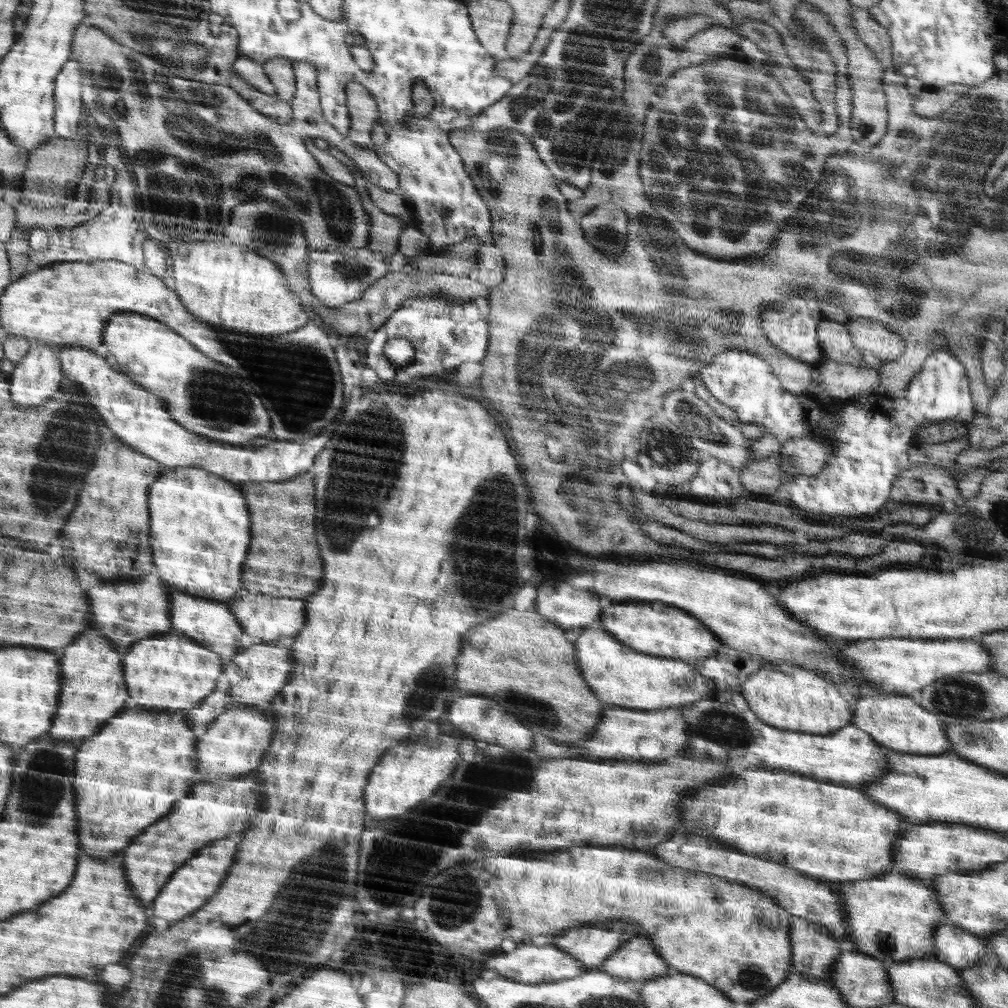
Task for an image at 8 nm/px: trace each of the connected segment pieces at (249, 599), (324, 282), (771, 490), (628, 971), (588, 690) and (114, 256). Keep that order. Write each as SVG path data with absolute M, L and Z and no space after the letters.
M242 594L240 598L230 602L234 615L243 627L243 632L250 636L257 636L267 643L276 641L280 636L294 636L306 626L307 613L306 601L284 598L270 598L270 596L252 596L252 594Z
M367 246L332 251L311 250L308 266L311 292L326 307L343 306L345 303L359 300L367 288L370 288L378 279L385 278L389 274L388 266L388 259L383 256L383 253L372 252Z
M768 457L747 464L738 470L741 483L747 492L751 494L762 494L777 496L778 488L786 480L793 477L784 472L779 460Z
M640 934L613 952L602 966L602 970L616 980L631 980L642 985L672 972L654 943Z
M511 609L504 612L504 616L496 616L496 620L488 620L488 624L480 624L480 628L472 628L472 632L468 632L468 644L464 644L464 652L458 658L460 668L457 670L457 683L461 697L492 697L526 728L559 743L571 745L590 739L608 707L584 679L578 663L578 647L574 650L574 644L564 638L564 630L554 626L554 622L535 610L520 612Z
M114 134L112 138L107 138L106 144L108 149L104 152L105 164L110 164L117 170L117 181L112 187L113 201L110 208L83 226L52 230L51 245L48 250L42 252L31 250L31 266L26 271L26 277L40 268L68 261L106 262L107 260L118 260L135 265L140 270L147 269L144 248L146 240L134 240L134 238L140 238L142 224L140 224L140 210L136 206L136 186L132 182L132 174L126 168L122 152L118 150L118 146L122 147L121 138L118 134Z

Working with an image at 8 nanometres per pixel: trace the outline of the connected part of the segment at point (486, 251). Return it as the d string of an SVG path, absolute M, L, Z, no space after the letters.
M494 244L481 246L476 253L478 264L478 281L487 287L498 286L503 283L506 263L503 252Z

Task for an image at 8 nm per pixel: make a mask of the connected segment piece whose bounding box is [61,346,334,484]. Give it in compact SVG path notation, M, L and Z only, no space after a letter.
M85 346L68 347L61 352L64 362L64 372L67 378L79 383L84 389L84 393L89 397L92 405L104 416L106 424L116 432L116 436L124 440L132 448L136 448L140 452L147 453L150 457L155 457L166 468L178 467L198 467L209 470L217 475L226 477L228 480L236 484L241 483L282 483L290 478L294 479L296 475L311 471L318 458L318 454L324 450L324 444L330 440L334 428L326 428L320 436L314 436L310 440L302 441L278 441L272 440L268 446L262 448L242 448L242 446L234 446L232 444L226 446L226 443L220 444L218 441L208 439L198 433L192 432L190 428L180 426L179 422L174 420L174 416L166 410L167 401L162 400L162 396L156 396L148 390L144 390L140 384L136 384L126 372L112 368L110 364L114 362L106 362L104 358L100 358L96 351Z

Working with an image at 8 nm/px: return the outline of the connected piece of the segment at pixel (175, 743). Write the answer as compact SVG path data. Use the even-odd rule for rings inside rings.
M126 708L98 734L80 743L75 788L76 794L80 796L80 840L84 840L86 856L118 856L134 842L134 838L168 816L180 800L193 792L199 776L200 736L191 723L191 717L187 716L188 713L187 709Z

